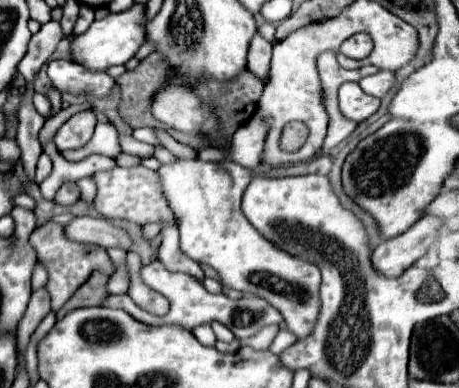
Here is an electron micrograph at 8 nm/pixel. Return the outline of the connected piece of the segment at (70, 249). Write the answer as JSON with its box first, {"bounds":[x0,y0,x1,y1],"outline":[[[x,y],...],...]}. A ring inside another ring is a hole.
{"bounds":[30,221,116,311],"outline":[[[52,221],[40,225],[40,227],[36,227],[32,231],[30,245],[34,247],[34,251],[38,255],[38,263],[42,263],[46,267],[46,271],[48,271],[46,291],[50,293],[50,299],[52,299],[52,311],[58,311],[74,295],[74,291],[80,285],[84,285],[84,281],[90,279],[90,275],[94,271],[100,271],[106,277],[112,277],[112,273],[116,271],[114,263],[110,261],[110,257],[106,255],[106,251],[102,247],[68,241],[64,237],[64,233],[62,233],[62,225],[52,223]]]}

